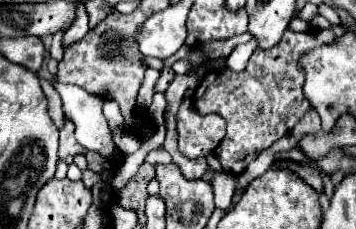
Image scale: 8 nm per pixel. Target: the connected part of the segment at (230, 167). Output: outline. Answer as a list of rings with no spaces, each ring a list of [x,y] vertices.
[[[285,32],[281,42],[271,50],[255,50],[243,72],[223,68],[203,76],[195,90],[193,106],[202,116],[219,114],[227,122],[227,132],[215,148],[215,156],[225,172],[241,174],[261,150],[267,150],[273,142],[287,136],[309,110],[311,104],[303,94],[303,70],[299,70],[299,58],[307,54],[307,50],[315,50],[327,42],[335,42],[333,32]]]

